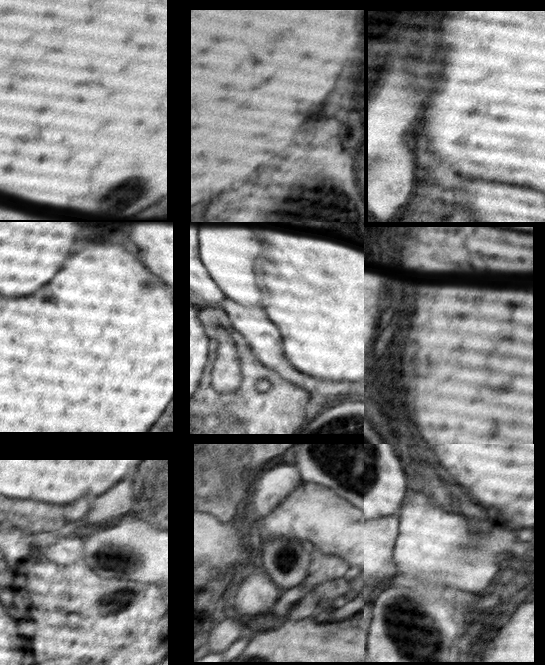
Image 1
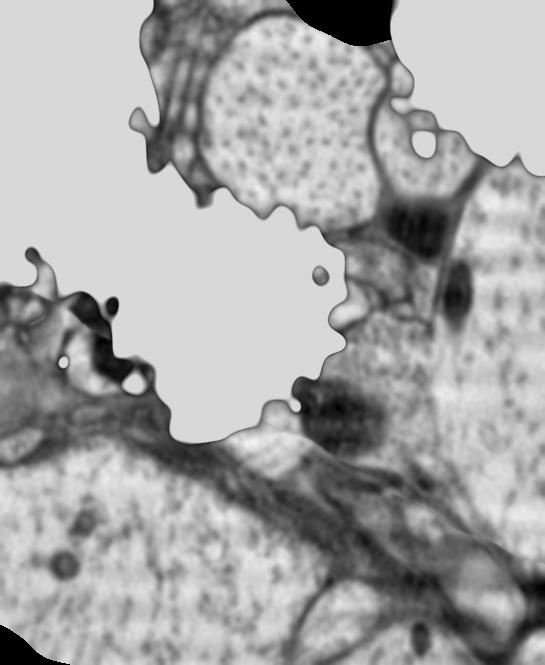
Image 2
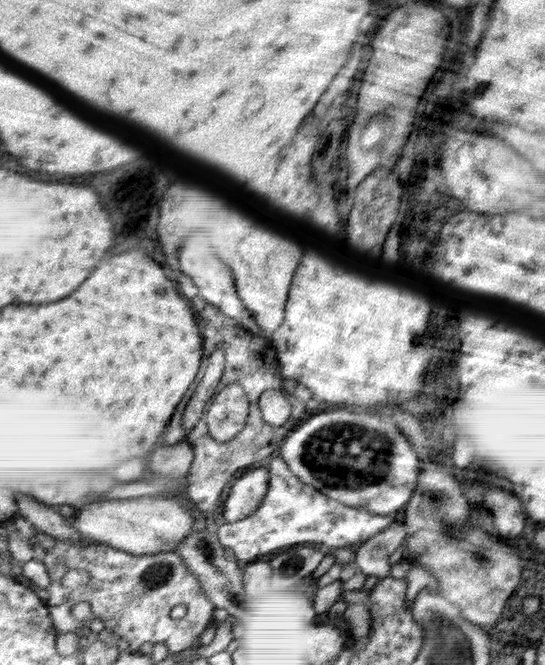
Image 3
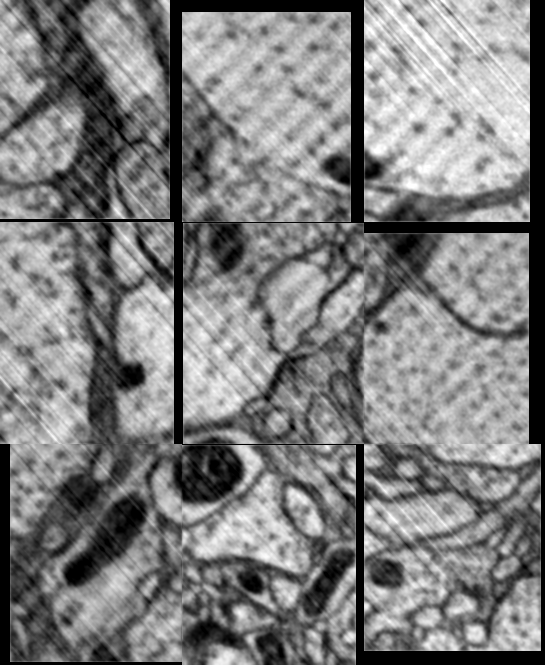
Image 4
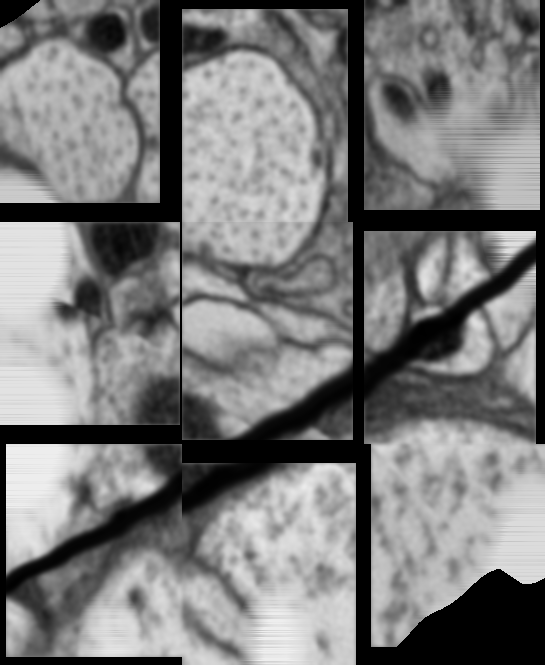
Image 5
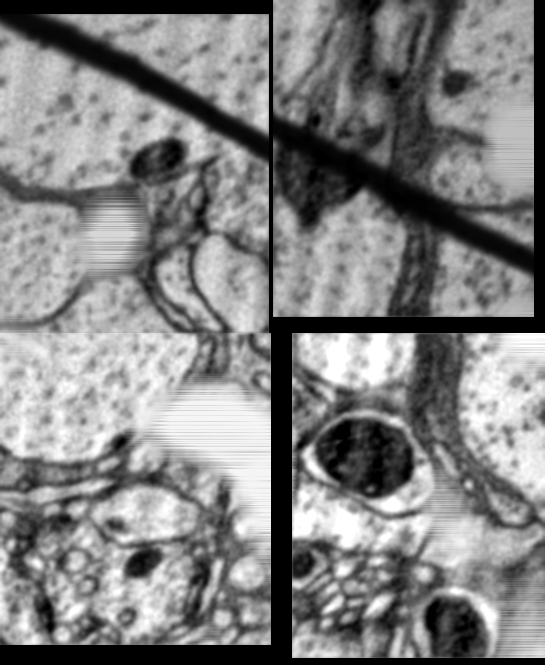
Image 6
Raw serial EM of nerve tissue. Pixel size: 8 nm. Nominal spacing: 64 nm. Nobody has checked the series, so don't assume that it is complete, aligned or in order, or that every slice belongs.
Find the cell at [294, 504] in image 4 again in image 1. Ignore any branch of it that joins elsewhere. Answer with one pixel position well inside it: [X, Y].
[277, 485]

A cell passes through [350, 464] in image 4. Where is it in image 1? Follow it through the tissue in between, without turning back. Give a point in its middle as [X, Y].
[117, 502]

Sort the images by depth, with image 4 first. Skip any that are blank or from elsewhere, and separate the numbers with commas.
4, 3, 2, 6, 5, 1

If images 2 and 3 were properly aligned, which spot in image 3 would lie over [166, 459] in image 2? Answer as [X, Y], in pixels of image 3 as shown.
[450, 355]

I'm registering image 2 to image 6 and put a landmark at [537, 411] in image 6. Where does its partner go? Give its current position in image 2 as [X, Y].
[95, 513]

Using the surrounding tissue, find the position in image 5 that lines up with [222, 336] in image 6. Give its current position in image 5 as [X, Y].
[290, 289]

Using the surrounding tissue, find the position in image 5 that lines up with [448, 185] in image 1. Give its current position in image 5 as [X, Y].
[180, 536]

